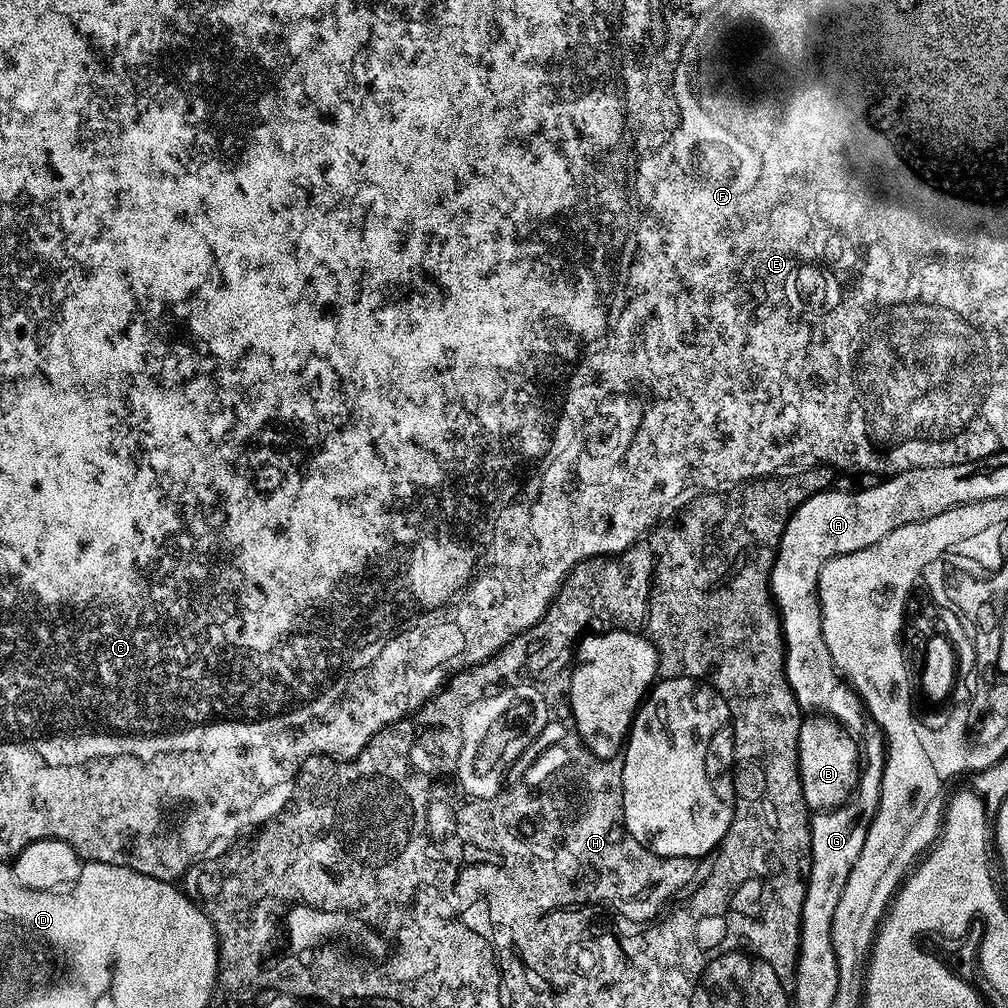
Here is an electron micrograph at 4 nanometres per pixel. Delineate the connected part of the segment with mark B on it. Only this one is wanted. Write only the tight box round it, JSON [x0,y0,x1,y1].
[797,714,858,812]

